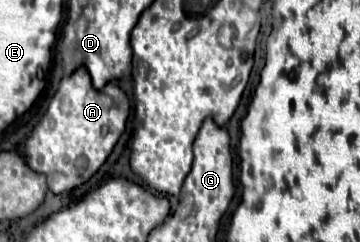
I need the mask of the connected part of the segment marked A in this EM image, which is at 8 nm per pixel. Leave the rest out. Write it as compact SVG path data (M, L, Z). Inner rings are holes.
M84 66L72 76L64 76L44 118L34 126L24 142L24 154L32 170L46 174L48 188L54 194L74 190L86 182L108 158L128 118L126 96L116 84L96 90Z

